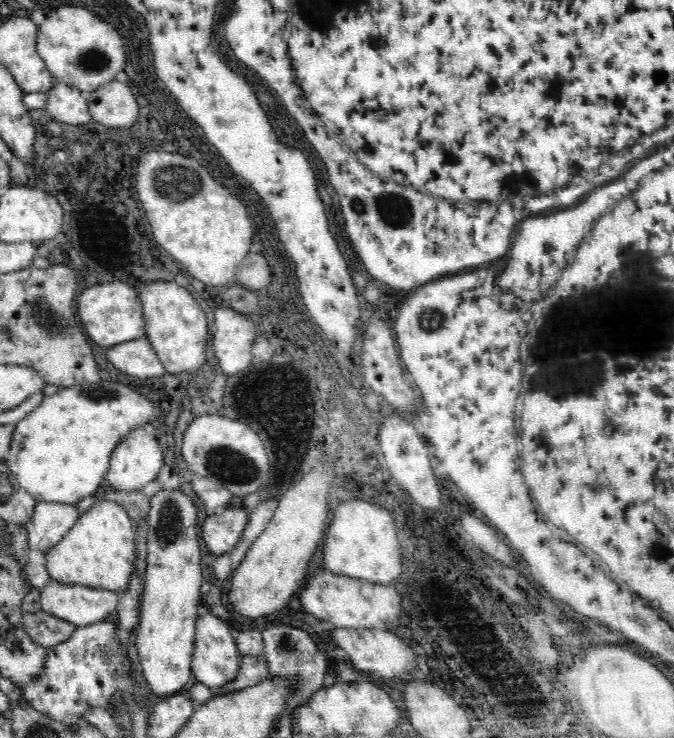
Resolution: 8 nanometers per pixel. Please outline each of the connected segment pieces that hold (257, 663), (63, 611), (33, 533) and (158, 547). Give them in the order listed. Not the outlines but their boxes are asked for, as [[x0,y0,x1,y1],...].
[[211,653,269,697],[41,580,119,627],[25,502,81,553],[135,486,204,700]]

